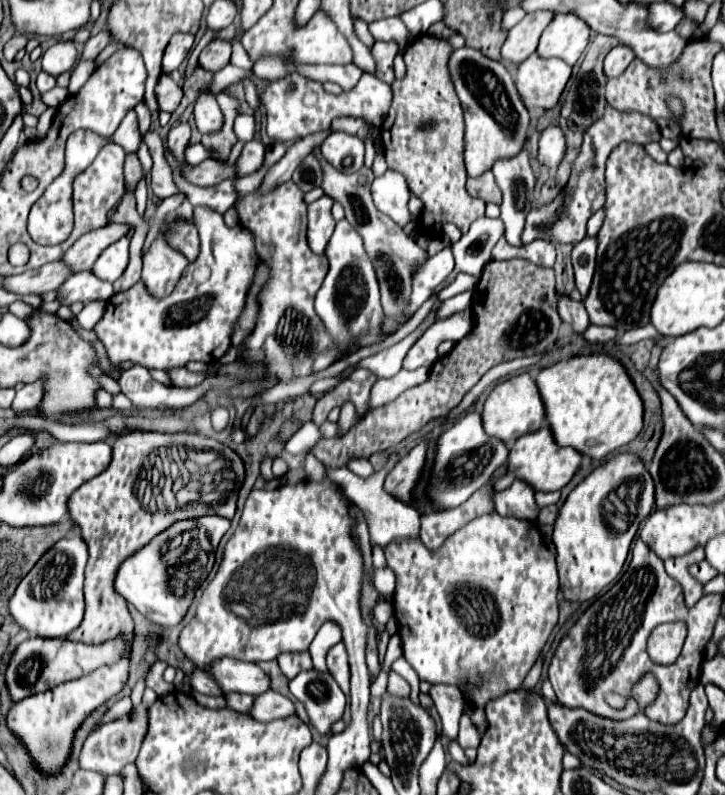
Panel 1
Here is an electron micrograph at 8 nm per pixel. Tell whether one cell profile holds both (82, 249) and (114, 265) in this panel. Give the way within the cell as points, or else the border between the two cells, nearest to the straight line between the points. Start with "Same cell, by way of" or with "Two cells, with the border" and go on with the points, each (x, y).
Two cells, with the border (92, 269), (101, 252), (104, 252), (111, 244), (127, 235)

